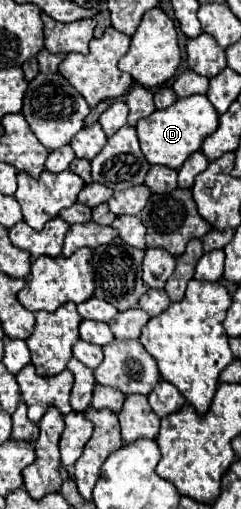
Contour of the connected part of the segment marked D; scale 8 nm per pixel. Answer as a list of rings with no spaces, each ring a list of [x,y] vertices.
[[[194,94],[188,98],[178,98],[170,108],[156,110],[148,118],[138,120],[136,130],[140,138],[140,148],[150,164],[162,164],[170,168],[180,168],[184,160],[200,150],[202,140],[218,128],[218,112],[204,94]]]

